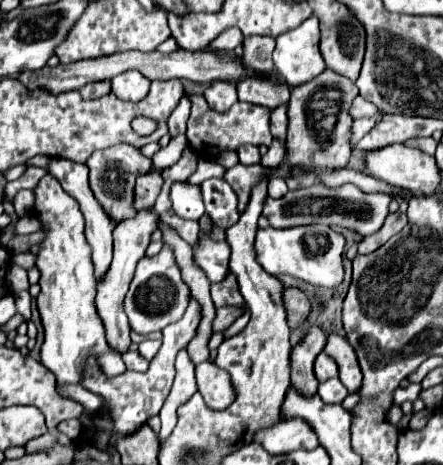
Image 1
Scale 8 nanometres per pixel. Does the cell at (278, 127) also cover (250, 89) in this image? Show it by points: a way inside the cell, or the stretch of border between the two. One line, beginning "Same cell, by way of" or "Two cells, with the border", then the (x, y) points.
Two cells, with the border (271, 109), (276, 108), (281, 104), (288, 104)

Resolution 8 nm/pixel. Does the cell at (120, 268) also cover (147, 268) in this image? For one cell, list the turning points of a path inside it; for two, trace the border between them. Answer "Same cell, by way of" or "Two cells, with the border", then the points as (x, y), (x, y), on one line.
Two cells, with the border (132, 331), (129, 326), (127, 315), (124, 311), (124, 299), (127, 295), (128, 289), (130, 288), (130, 283), (133, 279), (139, 260), (146, 256)

